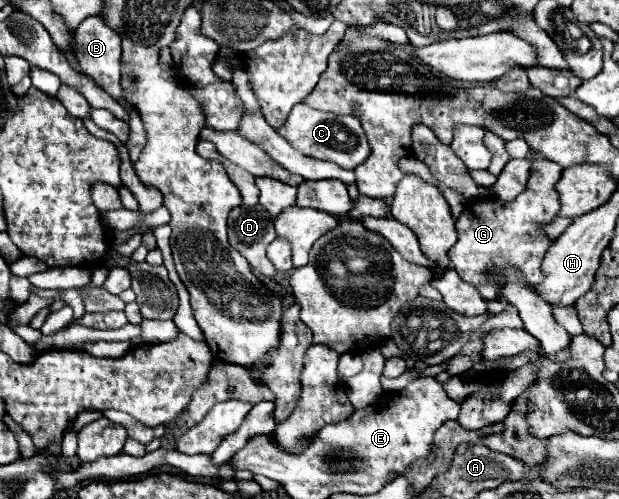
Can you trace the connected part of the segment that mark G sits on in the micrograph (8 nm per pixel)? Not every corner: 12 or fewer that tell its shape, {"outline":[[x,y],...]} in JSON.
{"outline":[[530,151],[520,197],[470,201],[448,251],[488,301],[488,271],[516,267],[528,285],[552,245],[562,167]]}

